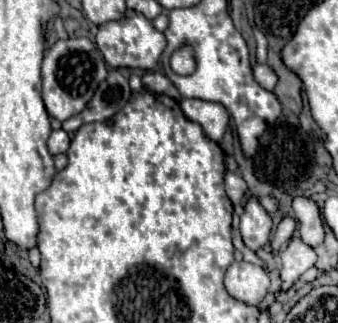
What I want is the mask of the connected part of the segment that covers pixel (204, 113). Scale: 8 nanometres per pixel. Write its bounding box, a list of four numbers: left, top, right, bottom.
[180,99,230,141]

